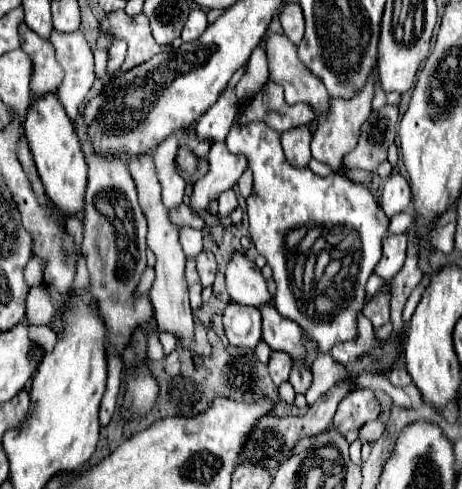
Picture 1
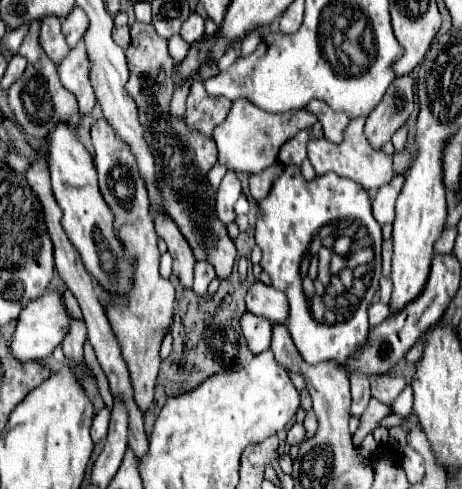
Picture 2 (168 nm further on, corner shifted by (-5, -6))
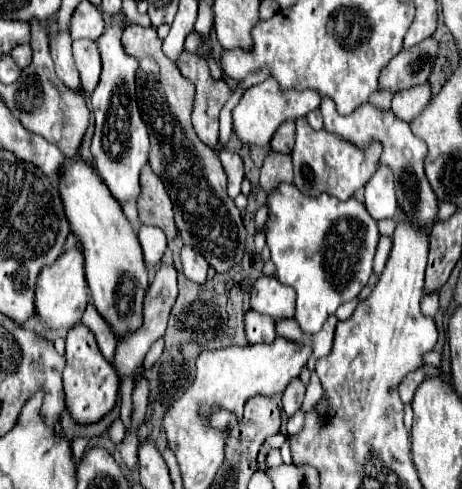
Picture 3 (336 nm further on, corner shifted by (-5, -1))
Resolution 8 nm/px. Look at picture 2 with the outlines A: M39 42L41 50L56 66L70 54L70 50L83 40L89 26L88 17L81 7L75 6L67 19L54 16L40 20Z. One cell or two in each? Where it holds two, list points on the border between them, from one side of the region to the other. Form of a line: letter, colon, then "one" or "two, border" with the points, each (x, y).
A: two, border (61, 20), (60, 30), (71, 47)

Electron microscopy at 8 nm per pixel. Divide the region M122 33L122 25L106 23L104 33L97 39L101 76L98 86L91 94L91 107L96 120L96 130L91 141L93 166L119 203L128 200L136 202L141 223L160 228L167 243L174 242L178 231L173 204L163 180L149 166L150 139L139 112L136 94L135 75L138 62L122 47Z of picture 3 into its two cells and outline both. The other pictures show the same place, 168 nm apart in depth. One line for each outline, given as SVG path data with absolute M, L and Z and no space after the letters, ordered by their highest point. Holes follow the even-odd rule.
M106 23L104 33L97 39L101 76L98 86L91 94L91 107L96 120L91 152L94 158L93 166L114 198L117 198L119 203L128 200L137 203L142 197L141 173L144 167L149 165L150 139L137 103L135 75L138 62L122 47L122 33L122 25Z
M147 165L142 170L141 183L142 197L137 202L139 220L143 225L160 228L167 238L167 243L174 242L178 231L173 204L163 180Z

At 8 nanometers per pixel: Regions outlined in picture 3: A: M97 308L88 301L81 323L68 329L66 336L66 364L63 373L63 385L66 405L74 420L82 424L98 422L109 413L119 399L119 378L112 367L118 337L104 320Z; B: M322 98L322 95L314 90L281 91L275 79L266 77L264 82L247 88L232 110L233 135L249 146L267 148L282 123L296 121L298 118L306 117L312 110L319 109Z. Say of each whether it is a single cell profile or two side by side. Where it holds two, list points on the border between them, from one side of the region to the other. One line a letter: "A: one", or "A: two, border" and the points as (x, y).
A: two, border (81, 323), (93, 334), (97, 348), (111, 363)
B: one

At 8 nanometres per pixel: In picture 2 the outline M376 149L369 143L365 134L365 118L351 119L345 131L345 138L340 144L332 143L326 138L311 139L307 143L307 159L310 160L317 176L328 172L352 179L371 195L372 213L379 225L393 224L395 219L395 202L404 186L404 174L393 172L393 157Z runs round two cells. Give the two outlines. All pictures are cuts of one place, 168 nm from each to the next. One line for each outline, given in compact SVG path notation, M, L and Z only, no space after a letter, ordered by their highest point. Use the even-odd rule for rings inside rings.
M365 118L351 119L345 131L345 138L340 144L332 143L326 138L315 138L315 136L311 136L307 143L307 159L310 160L317 176L328 172L337 173L341 177L352 179L370 194L393 177L393 157L384 152L383 149L376 149L369 143L365 134Z
M394 173L388 183L381 184L371 195L372 213L379 225L393 224L395 202L404 186L404 174Z

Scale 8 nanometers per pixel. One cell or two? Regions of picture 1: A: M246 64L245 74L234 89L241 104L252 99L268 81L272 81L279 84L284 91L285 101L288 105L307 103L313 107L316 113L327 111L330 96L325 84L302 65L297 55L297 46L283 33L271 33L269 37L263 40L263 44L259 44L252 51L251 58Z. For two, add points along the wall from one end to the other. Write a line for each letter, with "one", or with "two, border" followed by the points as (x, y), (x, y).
A: two, border (263, 44), (267, 62), (269, 80)

